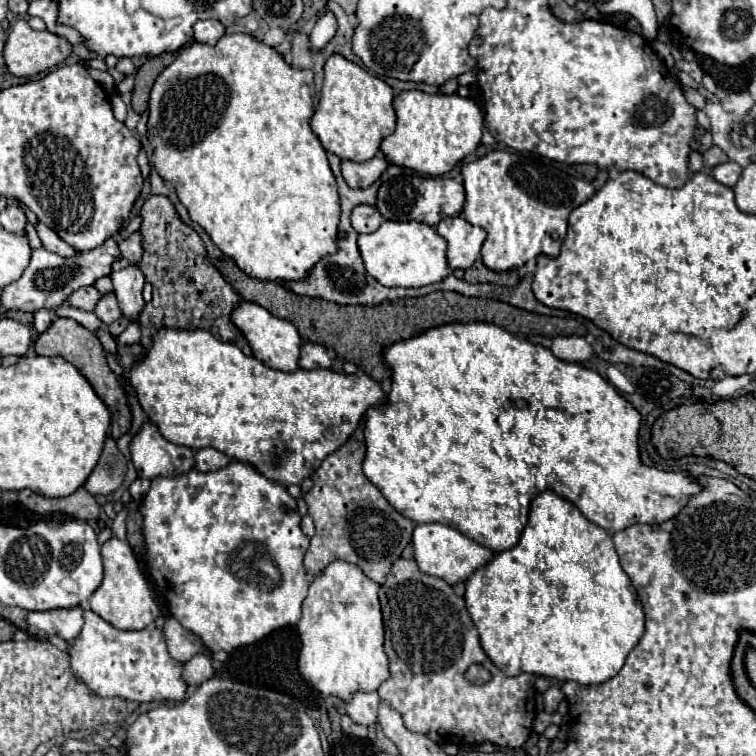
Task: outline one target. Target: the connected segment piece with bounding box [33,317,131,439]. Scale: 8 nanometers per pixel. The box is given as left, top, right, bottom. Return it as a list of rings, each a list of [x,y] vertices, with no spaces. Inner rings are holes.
[[[59,317],[49,325],[47,331],[37,335],[33,347],[35,347],[37,355],[47,355],[47,357],[61,355],[61,357],[65,357],[69,363],[73,363],[85,375],[85,379],[93,385],[95,393],[105,401],[105,405],[109,407],[109,411],[113,415],[113,421],[111,421],[111,437],[113,439],[119,439],[125,431],[129,431],[129,427],[131,427],[131,411],[129,411],[129,405],[127,405],[127,397],[125,397],[125,393],[123,393],[123,389],[119,385],[117,375],[109,369],[103,345],[101,345],[101,341],[97,339],[97,335],[93,331],[81,327],[73,319]]]

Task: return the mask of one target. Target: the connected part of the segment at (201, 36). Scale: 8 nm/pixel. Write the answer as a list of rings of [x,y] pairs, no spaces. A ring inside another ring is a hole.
[[[215,19],[197,21],[193,29],[195,29],[195,41],[207,43],[207,45],[215,45],[225,33],[225,27],[219,21],[215,21]]]

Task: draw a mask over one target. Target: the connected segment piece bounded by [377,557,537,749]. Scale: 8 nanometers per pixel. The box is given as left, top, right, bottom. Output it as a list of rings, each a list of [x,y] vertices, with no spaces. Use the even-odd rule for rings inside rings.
[[[399,557],[387,575],[387,581],[379,589],[381,611],[385,621],[385,651],[389,655],[391,665],[391,679],[385,681],[377,693],[379,699],[391,705],[397,713],[401,713],[405,727],[431,737],[439,745],[455,743],[455,745],[479,745],[479,743],[493,743],[497,747],[519,749],[533,731],[535,719],[535,675],[517,675],[507,677],[503,675],[491,659],[485,655],[479,643],[477,627],[471,621],[471,615],[465,607],[465,599],[457,597],[453,587],[447,585],[443,579],[429,577],[419,571],[413,559]],[[471,663],[483,663],[491,671],[491,681],[485,685],[473,685],[463,675]]]

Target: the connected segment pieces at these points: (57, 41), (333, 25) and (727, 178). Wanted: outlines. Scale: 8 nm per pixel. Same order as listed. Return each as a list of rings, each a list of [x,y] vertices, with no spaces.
[[[19,19],[5,43],[5,63],[15,77],[33,77],[43,73],[71,55],[71,43],[55,33],[35,31],[25,19]]]
[[[325,11],[323,15],[319,15],[313,31],[309,33],[309,47],[311,51],[321,51],[337,33],[337,19],[331,11]]]
[[[727,161],[727,163],[721,163],[719,167],[711,169],[711,175],[713,175],[719,183],[723,183],[723,185],[727,185],[727,187],[735,187],[741,171],[743,171],[741,165],[737,165],[737,163],[733,163],[733,161]]]

